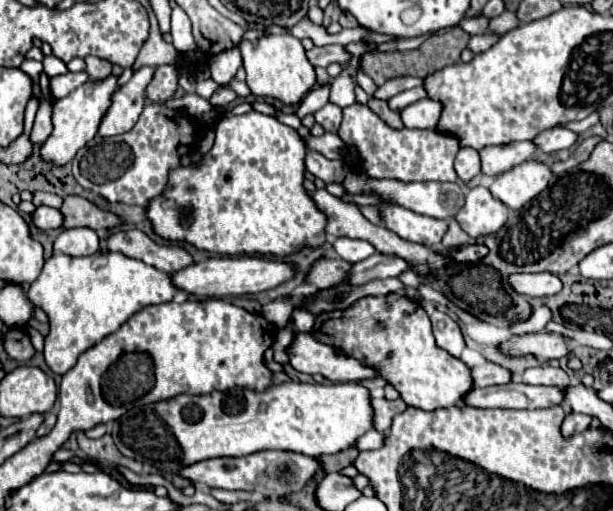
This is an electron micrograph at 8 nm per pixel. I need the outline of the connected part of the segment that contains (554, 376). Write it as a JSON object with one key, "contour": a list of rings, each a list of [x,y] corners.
{"contour":[[[539,365],[539,367],[531,367],[523,373],[523,383],[529,383],[529,385],[555,385],[555,387],[563,389],[571,381],[569,381],[567,373],[561,367]]]}

